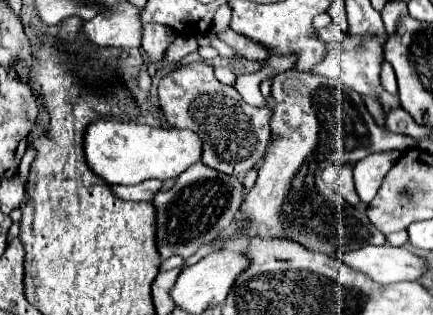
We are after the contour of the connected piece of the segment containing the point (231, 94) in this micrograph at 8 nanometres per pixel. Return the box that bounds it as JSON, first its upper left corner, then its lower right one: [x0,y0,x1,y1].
[158,61,272,177]

